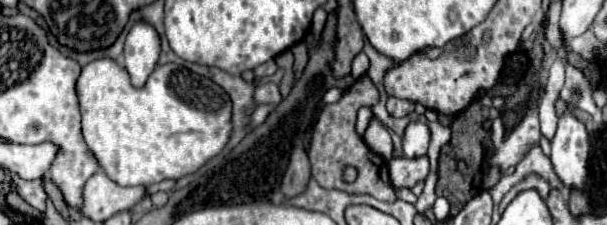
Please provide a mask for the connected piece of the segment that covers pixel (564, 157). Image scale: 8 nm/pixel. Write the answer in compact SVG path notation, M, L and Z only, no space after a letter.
M570 112L558 118L558 130L552 138L552 166L568 192L582 190L588 182L590 136L580 120Z

